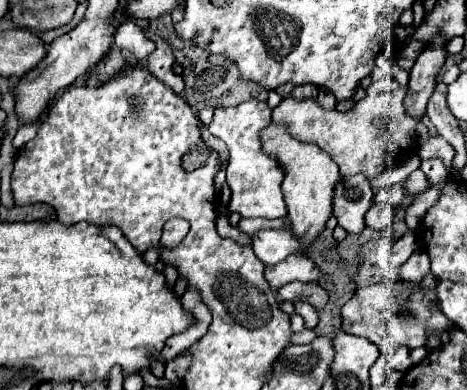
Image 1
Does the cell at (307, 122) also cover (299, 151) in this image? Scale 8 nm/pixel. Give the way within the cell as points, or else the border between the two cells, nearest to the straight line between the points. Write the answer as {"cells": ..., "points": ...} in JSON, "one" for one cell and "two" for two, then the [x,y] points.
{"cells":"two","points":[[273,120],[277,124],[284,125],[289,136],[320,146],[323,152],[329,154],[337,163],[342,177]]}

